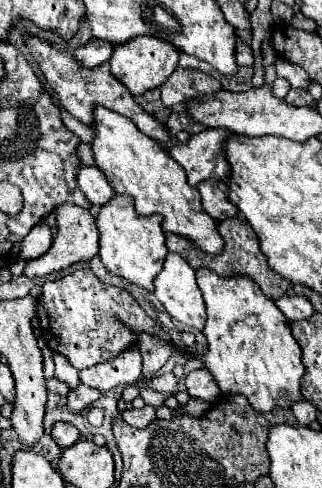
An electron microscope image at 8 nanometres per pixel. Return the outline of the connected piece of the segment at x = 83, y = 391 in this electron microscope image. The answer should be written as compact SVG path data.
M79 384L75 390L69 392L69 396L67 396L67 408L69 408L71 412L75 412L75 414L77 414L77 412L83 412L83 410L91 408L93 402L95 402L99 396L101 396L101 392L99 392L97 388L89 388L89 386Z

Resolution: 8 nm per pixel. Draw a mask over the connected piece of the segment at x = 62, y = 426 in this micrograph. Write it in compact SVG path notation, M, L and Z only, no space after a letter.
M57 422L51 430L51 436L53 440L57 442L59 448L69 448L81 434L79 430L73 426L73 424L67 424L67 422Z

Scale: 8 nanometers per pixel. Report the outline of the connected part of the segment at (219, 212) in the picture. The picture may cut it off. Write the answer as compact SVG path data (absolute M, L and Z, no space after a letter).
M209 178L203 180L199 186L201 192L201 200L203 200L203 210L217 222L235 216L237 208L225 198L227 196L227 182L225 180L217 180L217 178Z

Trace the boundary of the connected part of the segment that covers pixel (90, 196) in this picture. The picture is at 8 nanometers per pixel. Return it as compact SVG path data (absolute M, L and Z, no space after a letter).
M79 166L77 184L91 204L103 206L113 196L113 190L111 190L107 178L95 166Z

